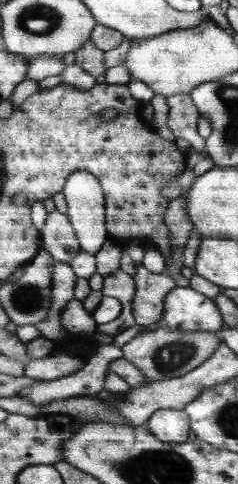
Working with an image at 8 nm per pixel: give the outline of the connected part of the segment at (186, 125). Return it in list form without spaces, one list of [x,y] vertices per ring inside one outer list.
[[[179,93],[167,96],[167,102],[170,106],[167,125],[175,137],[190,141],[196,151],[206,150],[205,139],[197,130],[200,113],[192,98],[187,93]]]

